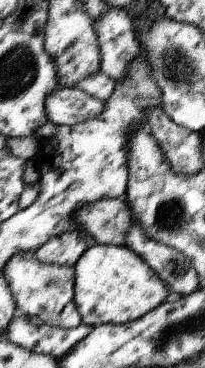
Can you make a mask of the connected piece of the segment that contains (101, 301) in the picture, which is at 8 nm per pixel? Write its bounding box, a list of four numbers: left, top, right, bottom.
[74,243,169,326]

